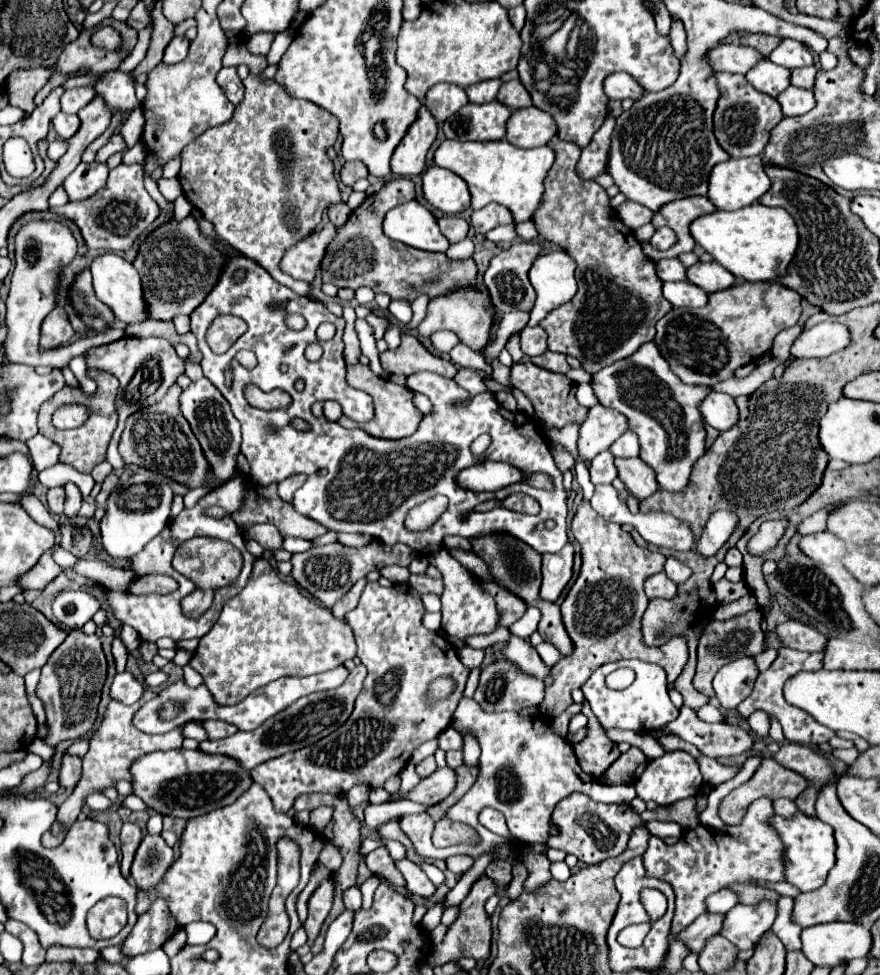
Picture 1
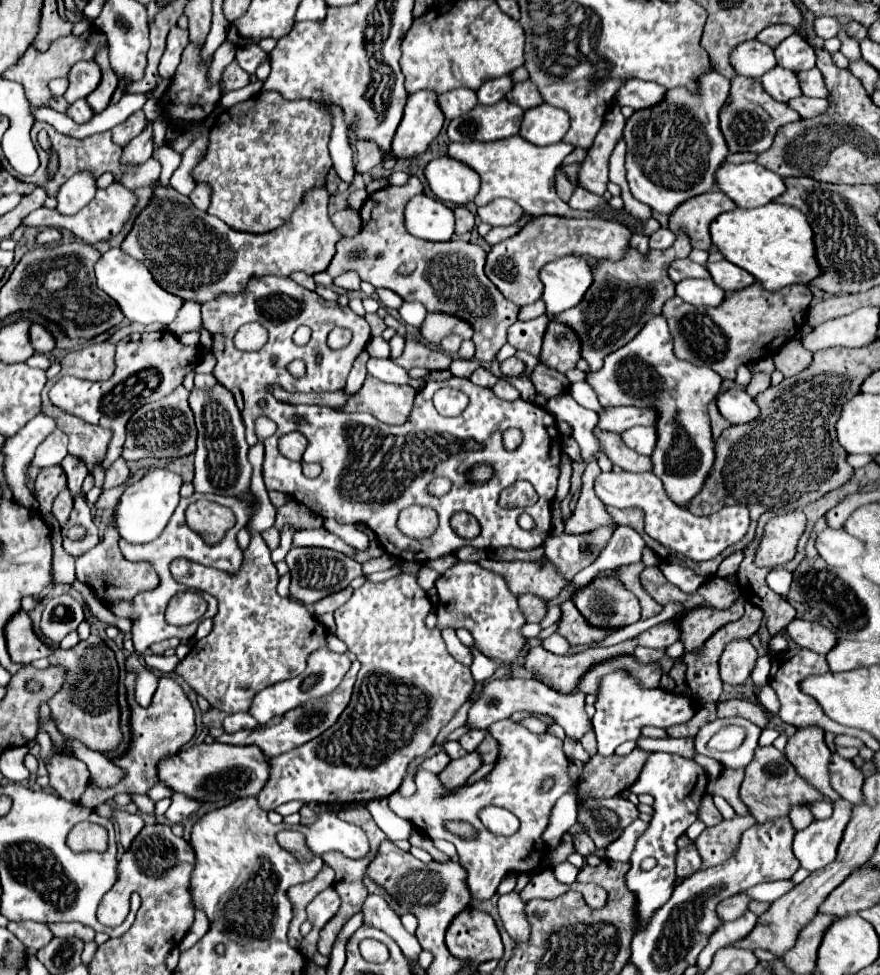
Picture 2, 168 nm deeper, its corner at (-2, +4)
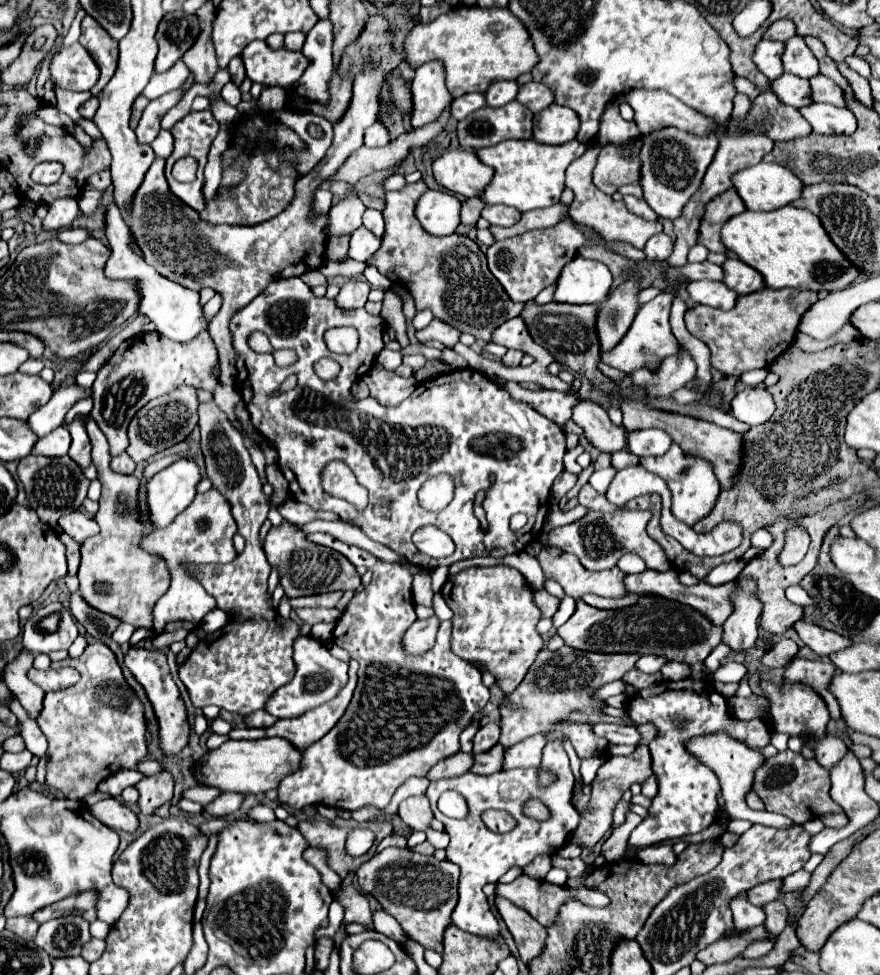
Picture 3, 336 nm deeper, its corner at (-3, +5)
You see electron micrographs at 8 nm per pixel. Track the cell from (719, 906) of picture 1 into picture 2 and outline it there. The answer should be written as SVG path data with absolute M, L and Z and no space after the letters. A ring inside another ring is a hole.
M788 879L788 881L774 881L774 883L754 885L754 887L750 887L746 893L748 893L752 899L756 899L756 901L772 903L772 901L780 899L782 895L786 895L792 887L794 887L794 881Z

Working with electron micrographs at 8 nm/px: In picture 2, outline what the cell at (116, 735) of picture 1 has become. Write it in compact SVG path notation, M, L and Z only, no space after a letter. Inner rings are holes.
M128 673L126 675L126 689L128 689L128 703L132 709L132 747L130 751L116 759L114 763L126 771L126 777L110 789L98 789L88 785L86 791L80 797L80 803L96 809L96 805L102 805L106 801L110 801L114 795L118 793L138 793L138 795L146 795L156 783L158 783L158 763L166 757L176 755L178 751L182 751L182 747L194 737L196 725L194 725L194 709L186 697L186 693L182 691L182 687L172 679L172 677L158 677L158 689L154 693L148 707L140 707L134 701L134 685L136 685L136 673Z

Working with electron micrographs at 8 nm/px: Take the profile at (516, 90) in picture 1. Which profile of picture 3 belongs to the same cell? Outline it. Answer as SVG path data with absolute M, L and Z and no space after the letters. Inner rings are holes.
M527 82L519 88L519 94L515 98L517 102L521 102L525 108L529 108L533 114L541 112L543 108L547 108L549 104L553 104L553 92L539 82Z

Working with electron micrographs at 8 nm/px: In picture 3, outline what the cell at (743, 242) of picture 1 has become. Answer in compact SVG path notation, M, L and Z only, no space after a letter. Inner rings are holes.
M783 206L771 212L745 210L727 220L721 228L723 244L737 254L739 260L761 272L767 288L799 288L799 290L843 290L861 272L845 260L839 248L829 240L819 218L803 208Z

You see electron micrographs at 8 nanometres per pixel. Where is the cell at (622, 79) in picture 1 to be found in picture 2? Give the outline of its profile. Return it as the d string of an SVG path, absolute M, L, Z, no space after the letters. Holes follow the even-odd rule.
M638 79L626 81L622 85L622 89L618 89L618 93L616 93L618 105L628 105L634 111L658 105L664 97L666 97L666 89L662 85L654 85L650 81L644 83Z

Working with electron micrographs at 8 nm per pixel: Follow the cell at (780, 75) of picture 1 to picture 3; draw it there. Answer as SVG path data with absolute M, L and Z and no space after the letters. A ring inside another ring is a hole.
M783 74L777 80L771 82L771 92L783 102L793 108L801 108L811 104L811 88L809 80L803 80L799 76Z

